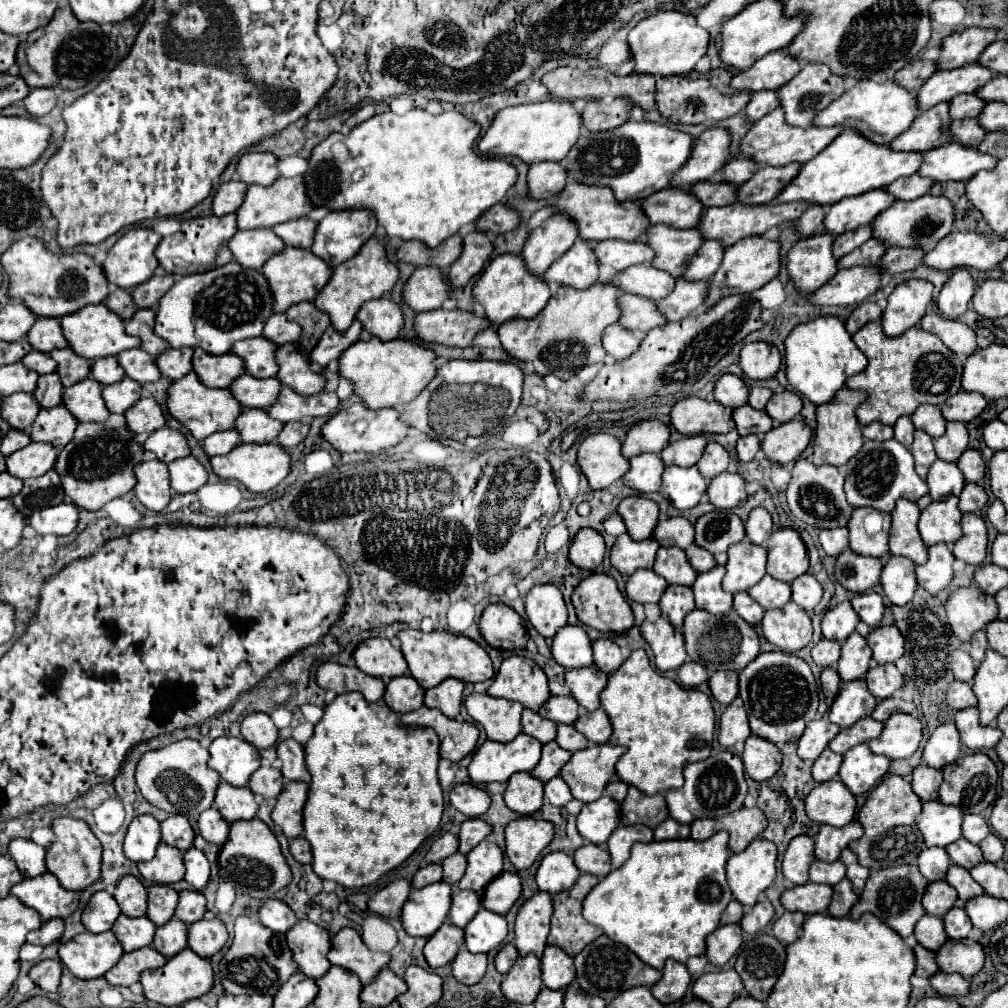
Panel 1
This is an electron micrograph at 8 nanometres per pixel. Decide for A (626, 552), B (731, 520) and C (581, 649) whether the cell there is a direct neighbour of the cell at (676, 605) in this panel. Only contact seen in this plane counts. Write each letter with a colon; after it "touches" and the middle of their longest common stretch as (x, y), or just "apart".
A: apart
B: apart
C: apart

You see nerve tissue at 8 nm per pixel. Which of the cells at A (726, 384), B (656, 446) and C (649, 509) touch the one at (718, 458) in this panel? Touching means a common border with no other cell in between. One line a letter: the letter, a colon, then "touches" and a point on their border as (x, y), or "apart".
A: apart
B: apart
C: apart

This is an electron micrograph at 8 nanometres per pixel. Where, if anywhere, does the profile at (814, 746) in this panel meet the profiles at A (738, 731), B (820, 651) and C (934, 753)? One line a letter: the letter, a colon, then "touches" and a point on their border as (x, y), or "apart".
A: apart
B: apart
C: apart

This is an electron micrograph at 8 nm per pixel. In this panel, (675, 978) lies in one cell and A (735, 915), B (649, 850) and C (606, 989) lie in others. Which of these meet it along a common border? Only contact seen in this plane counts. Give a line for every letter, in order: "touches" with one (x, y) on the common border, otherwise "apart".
A: apart
B: touches (672, 959)
C: touches (659, 979)

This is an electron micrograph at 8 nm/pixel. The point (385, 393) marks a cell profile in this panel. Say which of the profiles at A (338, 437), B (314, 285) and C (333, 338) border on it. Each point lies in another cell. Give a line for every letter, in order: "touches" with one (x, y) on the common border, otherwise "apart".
A: touches (374, 408)
B: apart
C: touches (349, 347)

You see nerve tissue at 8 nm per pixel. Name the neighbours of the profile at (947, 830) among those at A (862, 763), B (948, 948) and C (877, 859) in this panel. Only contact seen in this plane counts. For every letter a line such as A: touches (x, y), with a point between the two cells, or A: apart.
A: apart
B: apart
C: touches (918, 826)

